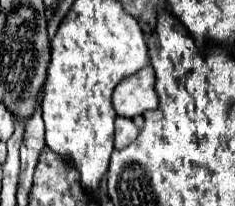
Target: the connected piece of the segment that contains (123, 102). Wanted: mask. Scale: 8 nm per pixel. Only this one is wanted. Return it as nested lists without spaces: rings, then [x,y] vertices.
[[[147,65],[137,73],[123,77],[113,91],[113,109],[117,115],[135,117],[147,109],[157,109],[157,93],[153,89],[153,67]]]

